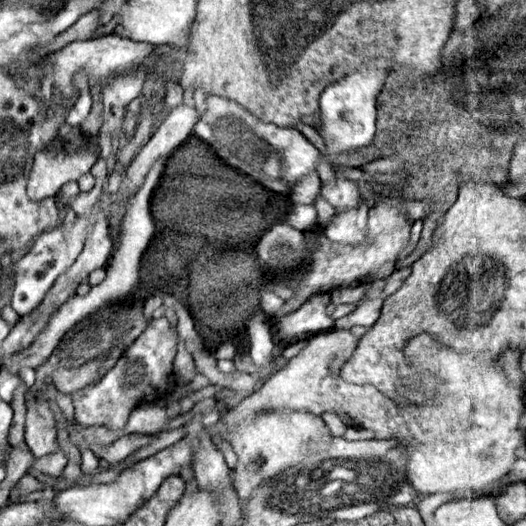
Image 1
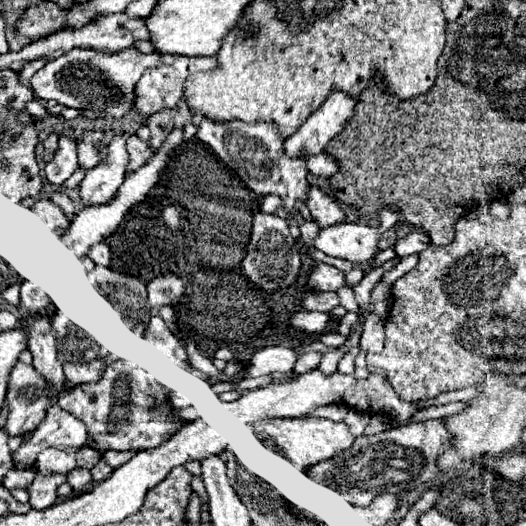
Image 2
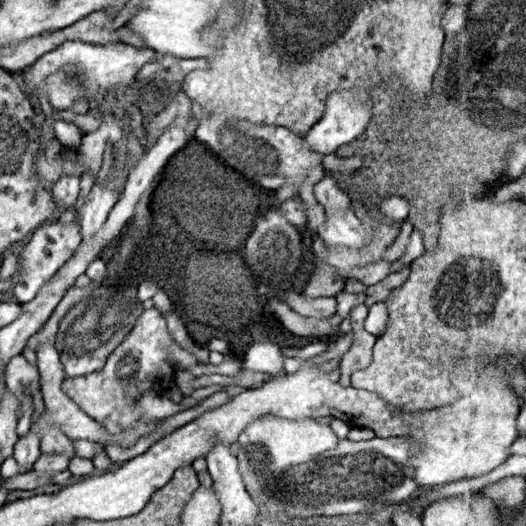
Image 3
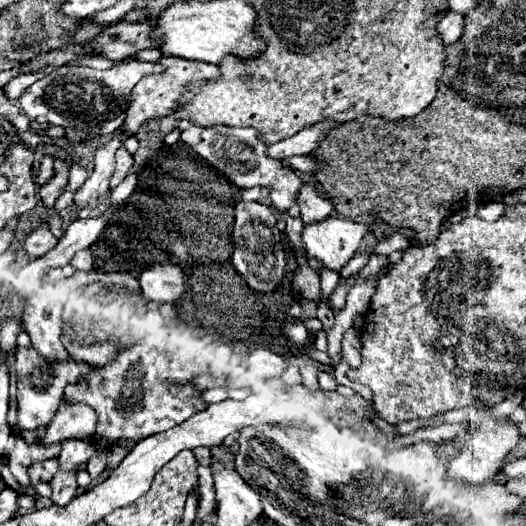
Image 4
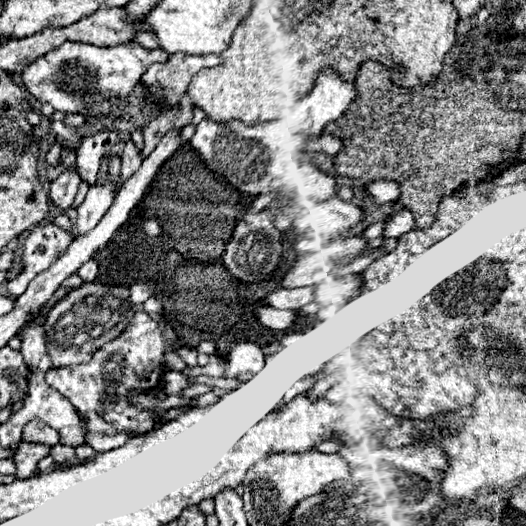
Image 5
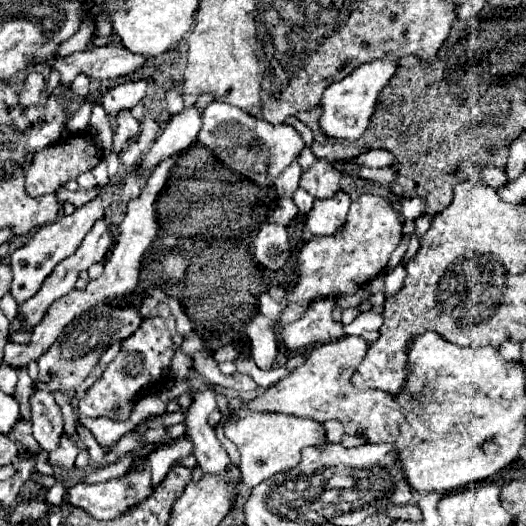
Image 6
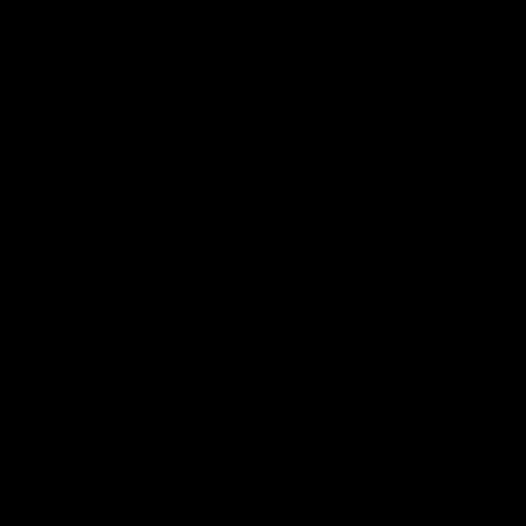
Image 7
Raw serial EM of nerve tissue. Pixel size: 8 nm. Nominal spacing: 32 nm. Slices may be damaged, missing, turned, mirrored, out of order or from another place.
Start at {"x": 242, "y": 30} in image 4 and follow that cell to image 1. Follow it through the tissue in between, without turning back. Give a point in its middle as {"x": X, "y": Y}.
{"x": 160, "y": 12}

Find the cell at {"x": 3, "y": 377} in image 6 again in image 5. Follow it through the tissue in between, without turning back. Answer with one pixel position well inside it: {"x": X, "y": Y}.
{"x": 10, "y": 373}

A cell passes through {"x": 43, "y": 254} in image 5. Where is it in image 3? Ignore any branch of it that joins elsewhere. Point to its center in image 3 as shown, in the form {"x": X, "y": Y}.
{"x": 52, "y": 246}

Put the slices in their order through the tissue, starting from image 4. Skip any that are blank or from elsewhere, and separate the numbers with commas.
4, 2, 5, 3, 1, 6

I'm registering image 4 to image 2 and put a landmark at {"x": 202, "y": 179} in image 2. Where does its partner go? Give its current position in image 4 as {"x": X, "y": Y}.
{"x": 183, "y": 175}

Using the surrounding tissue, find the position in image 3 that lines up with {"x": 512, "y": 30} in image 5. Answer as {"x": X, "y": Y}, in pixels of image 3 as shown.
{"x": 493, "y": 52}

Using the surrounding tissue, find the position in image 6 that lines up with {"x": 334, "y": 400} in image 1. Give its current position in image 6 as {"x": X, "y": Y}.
{"x": 340, "y": 409}

